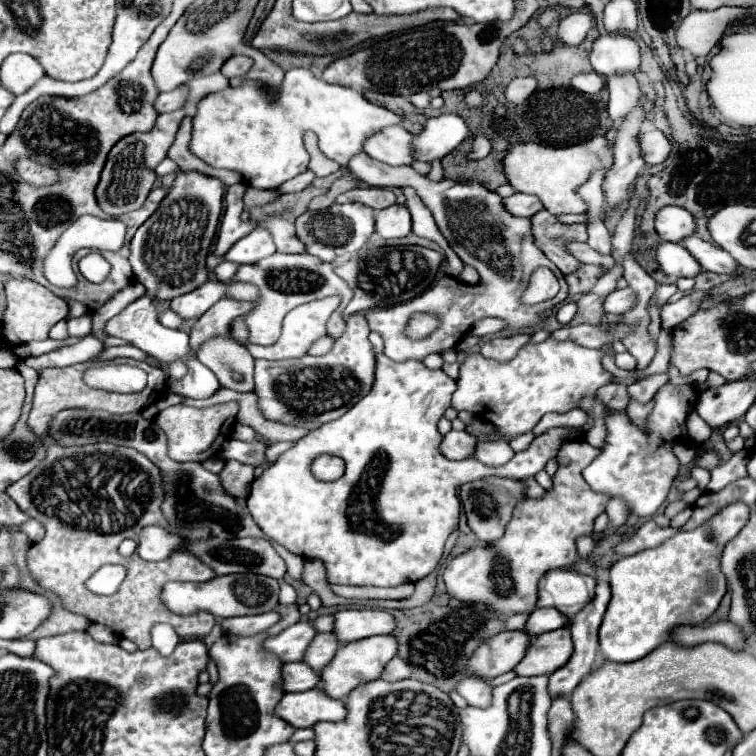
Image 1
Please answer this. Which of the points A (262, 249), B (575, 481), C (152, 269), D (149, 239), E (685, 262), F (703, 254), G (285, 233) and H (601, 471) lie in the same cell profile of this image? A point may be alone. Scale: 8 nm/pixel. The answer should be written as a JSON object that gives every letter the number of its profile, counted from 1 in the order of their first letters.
{"A":1,"B":2,"C":3,"D":3,"E":4,"F":5,"G":6,"H":7}

